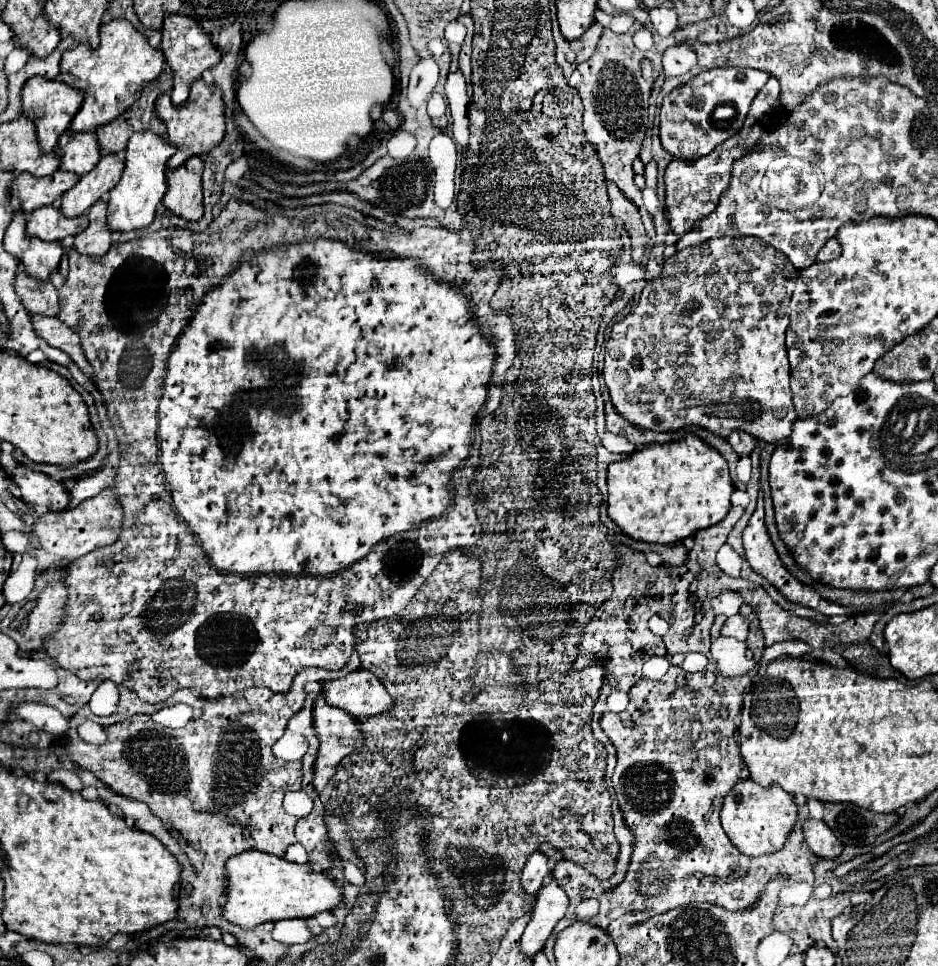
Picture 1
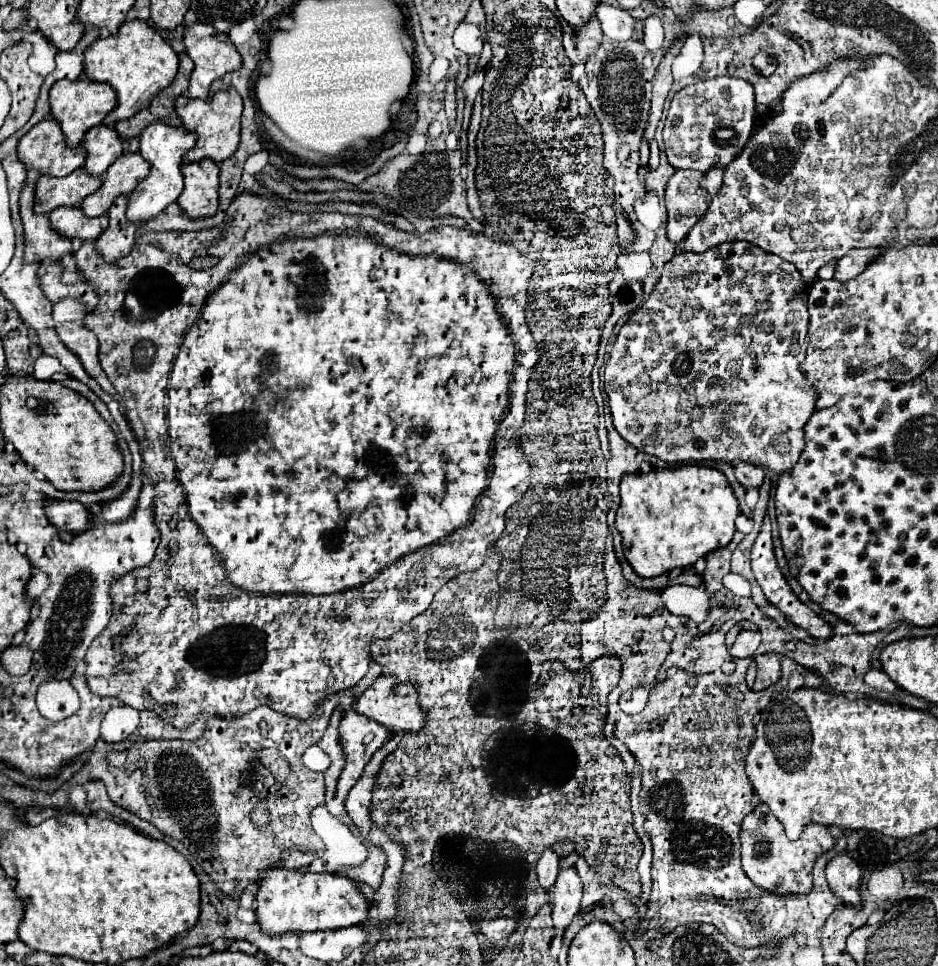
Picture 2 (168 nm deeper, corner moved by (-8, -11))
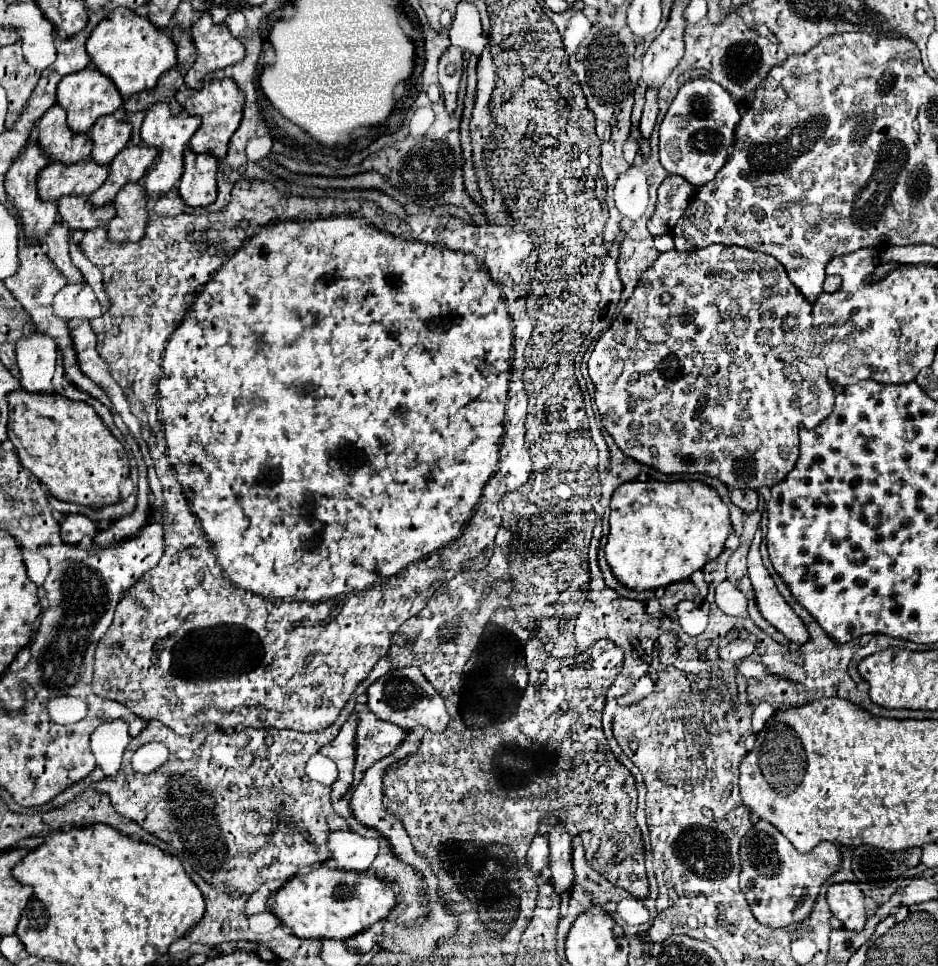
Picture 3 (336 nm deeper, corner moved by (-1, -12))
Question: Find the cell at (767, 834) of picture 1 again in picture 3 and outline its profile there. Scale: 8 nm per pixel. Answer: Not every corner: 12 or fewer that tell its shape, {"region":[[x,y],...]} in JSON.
{"region":[[770,822],[740,842],[740,888],[760,924],[810,916],[840,868],[798,852]]}

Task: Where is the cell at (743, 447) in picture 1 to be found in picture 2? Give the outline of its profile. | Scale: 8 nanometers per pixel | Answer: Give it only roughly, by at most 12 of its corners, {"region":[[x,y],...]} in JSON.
{"region":[[737,463],[735,477],[745,489],[759,489],[765,473],[761,467]]}

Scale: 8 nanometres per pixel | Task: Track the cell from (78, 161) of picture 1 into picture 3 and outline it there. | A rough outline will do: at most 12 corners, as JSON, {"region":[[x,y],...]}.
{"region":[[102,116],[90,128],[100,166],[126,146],[130,124]]}

